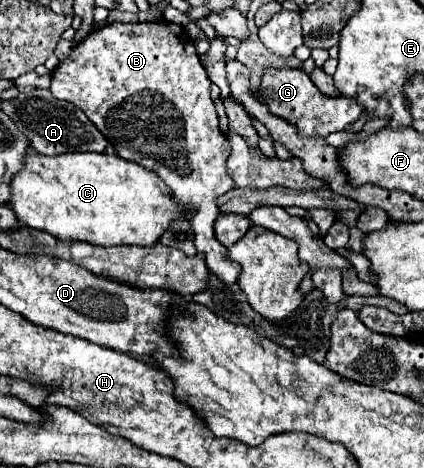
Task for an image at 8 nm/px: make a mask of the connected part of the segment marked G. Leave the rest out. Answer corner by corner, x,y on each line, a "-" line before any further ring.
267,68
261,76
261,86
257,90
257,100
269,106
269,112
291,122
297,126
299,136
329,136
339,130
347,130
349,124
353,124
363,108
357,104
357,100
347,96
329,98
319,92
317,86
313,86
311,78
301,68

